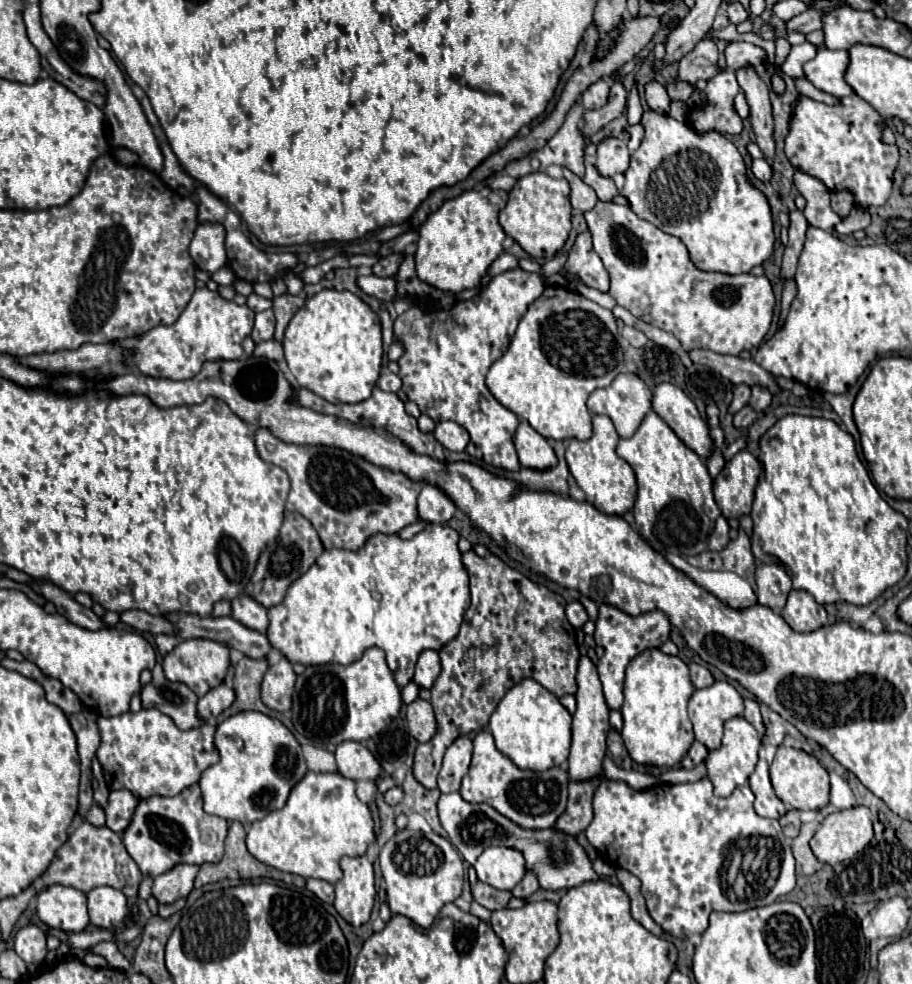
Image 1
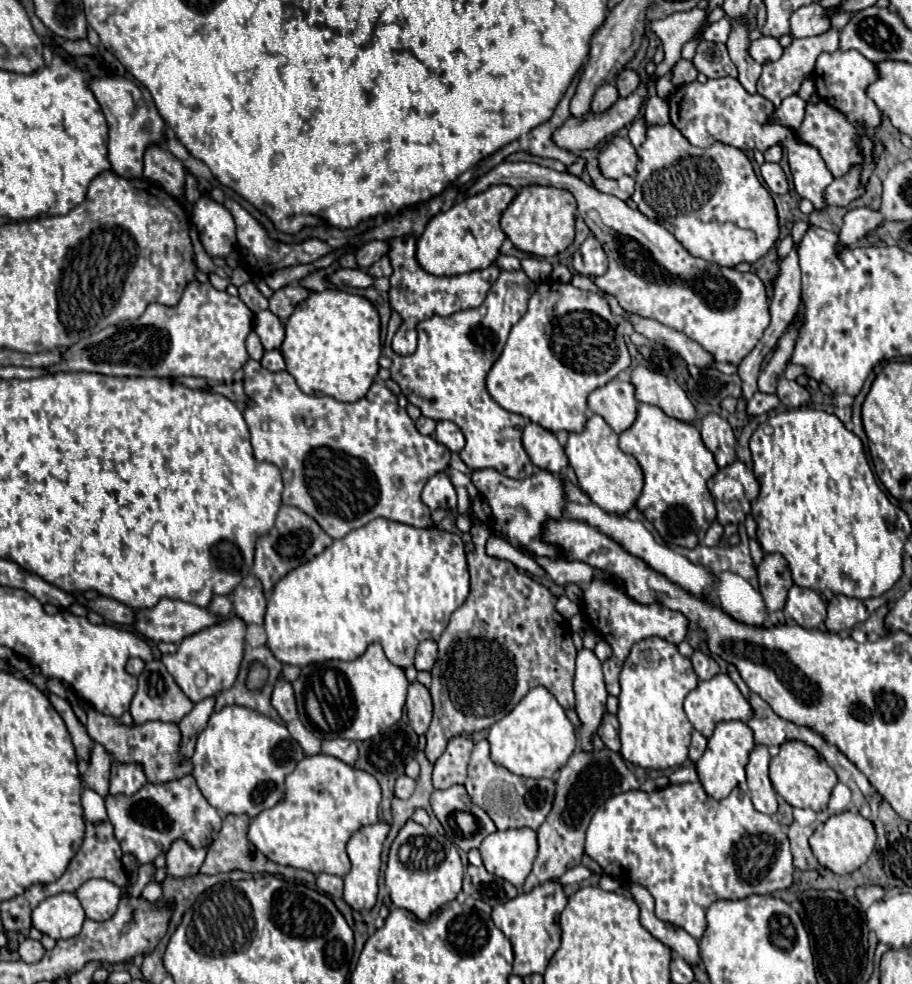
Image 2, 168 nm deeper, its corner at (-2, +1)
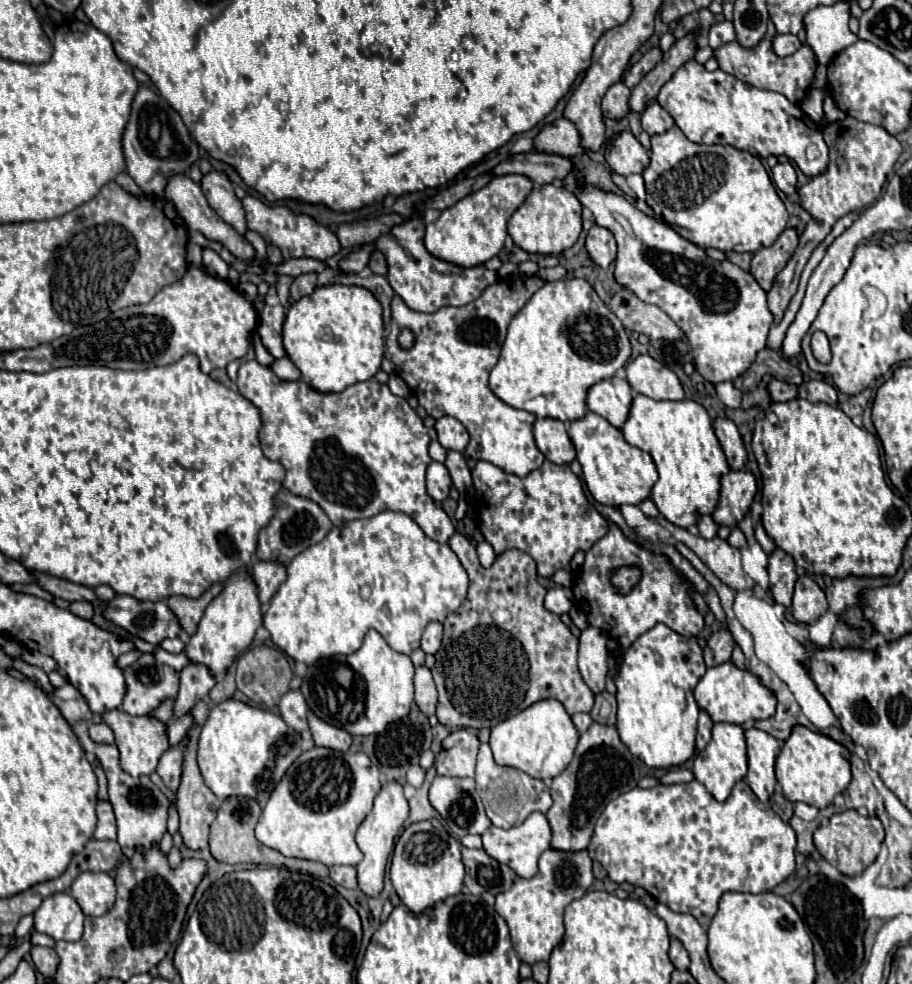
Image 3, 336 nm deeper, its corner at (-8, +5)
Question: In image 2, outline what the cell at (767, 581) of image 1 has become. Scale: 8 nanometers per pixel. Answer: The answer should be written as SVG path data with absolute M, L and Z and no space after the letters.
M780 553L764 555L764 561L758 565L758 581L760 581L760 593L766 601L766 607L770 611L778 611L786 603L788 589L794 585L788 563Z

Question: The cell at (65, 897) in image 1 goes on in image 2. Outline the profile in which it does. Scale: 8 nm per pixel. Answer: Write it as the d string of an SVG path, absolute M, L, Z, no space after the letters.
M74 893L52 895L32 911L32 927L56 941L78 935L84 919L84 909Z

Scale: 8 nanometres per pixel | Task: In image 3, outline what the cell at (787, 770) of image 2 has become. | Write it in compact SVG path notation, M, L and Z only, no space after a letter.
M796 725L780 755L776 757L776 779L784 795L792 803L802 801L812 807L824 809L834 801L834 795L842 793L850 783L850 763L844 755L848 755L846 747L842 747L834 739Z

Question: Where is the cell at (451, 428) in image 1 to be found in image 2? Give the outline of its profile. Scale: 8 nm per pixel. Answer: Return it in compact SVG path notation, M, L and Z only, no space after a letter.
M438 421L436 431L434 431L434 439L438 443L446 445L454 453L460 453L464 447L464 435L452 421Z

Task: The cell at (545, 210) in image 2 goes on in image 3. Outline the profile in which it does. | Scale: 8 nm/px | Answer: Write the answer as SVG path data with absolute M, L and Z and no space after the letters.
M552 183L534 187L532 193L526 197L526 201L514 211L514 215L508 221L508 235L514 239L514 243L528 253L540 255L558 255L570 249L578 241L580 231L582 231L582 203L572 191Z

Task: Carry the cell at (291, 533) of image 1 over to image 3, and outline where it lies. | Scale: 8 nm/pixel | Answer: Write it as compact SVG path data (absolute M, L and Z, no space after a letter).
M282 489L276 495L276 515L272 517L270 525L260 531L256 557L260 561L278 561L282 565L288 565L306 547L310 547L314 543L320 543L330 533L330 529L332 529L330 519L326 517L326 513L314 501L292 495L286 489Z

